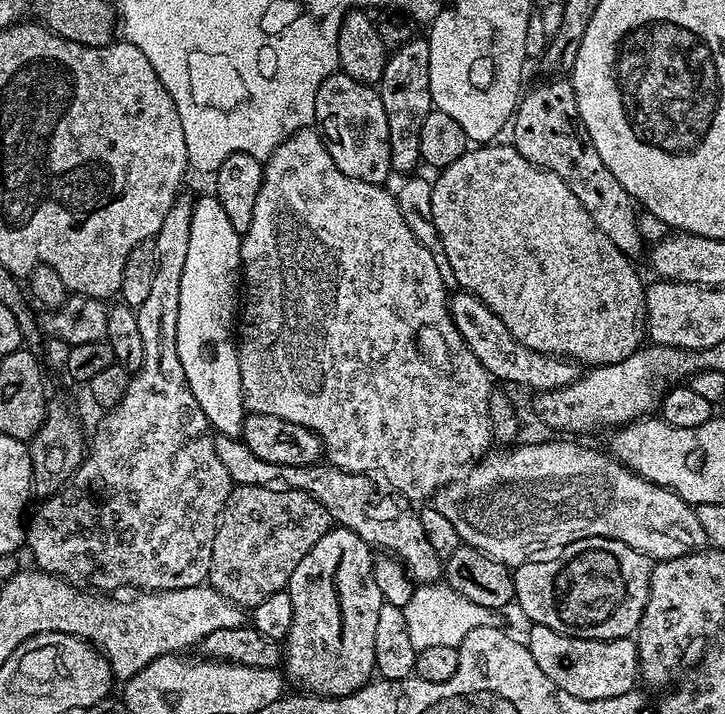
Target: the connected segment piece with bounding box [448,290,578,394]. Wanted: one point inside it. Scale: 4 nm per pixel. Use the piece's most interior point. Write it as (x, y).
(504, 358)

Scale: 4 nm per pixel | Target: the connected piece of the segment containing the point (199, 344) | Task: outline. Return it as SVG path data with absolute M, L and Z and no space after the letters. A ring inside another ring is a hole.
M208 194L201 200L197 199L192 205L192 217L190 218L190 247L186 254L186 267L182 269L182 291L178 294L178 358L182 358L182 370L186 370L186 382L190 382L190 390L194 398L198 398L198 406L202 406L202 414L206 414L209 425L219 435L239 437L246 409L244 407L244 395L242 394L242 382L240 381L240 354L238 351L238 340L234 335L234 329L238 324L238 293L242 288L242 265L240 263L240 241L241 233L230 226L230 218L226 218L226 212L218 202L215 194Z

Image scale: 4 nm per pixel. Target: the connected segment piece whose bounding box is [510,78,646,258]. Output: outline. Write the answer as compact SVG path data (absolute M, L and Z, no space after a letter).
M548 78L545 84L540 84L537 88L530 89L529 92L527 89L521 95L510 121L511 132L510 143L518 150L518 154L522 154L522 158L526 158L536 167L544 168L550 174L558 174L558 178L562 178L562 182L570 186L574 198L578 198L578 202L586 206L586 214L594 218L598 230L602 230L602 234L606 234L606 238L610 238L610 242L614 242L618 250L622 250L629 258L636 258L643 248L645 251L646 243L639 234L636 221L638 212L634 207L632 195L624 189L622 182L618 182L618 178L614 178L614 174L610 174L606 162L598 158L598 150L594 150L594 142L588 137L588 131L584 129L584 124L580 120L576 92L572 89L571 79Z

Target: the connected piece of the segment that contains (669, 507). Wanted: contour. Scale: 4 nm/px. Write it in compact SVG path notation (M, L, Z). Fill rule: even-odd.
M568 438L556 439L560 440L548 440L545 444L520 442L503 450L489 451L459 478L438 489L434 507L458 530L467 547L477 548L509 570L515 570L526 562L550 562L566 546L595 536L626 542L626 546L656 562L699 552L708 544L695 507L678 498L678 494L629 472L607 455L599 456L580 444L571 444Z

